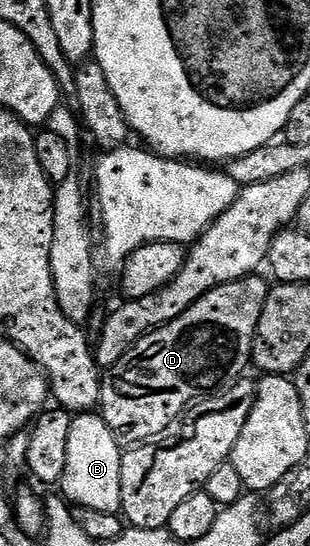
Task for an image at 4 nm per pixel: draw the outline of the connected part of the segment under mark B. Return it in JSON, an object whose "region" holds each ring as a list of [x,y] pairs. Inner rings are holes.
{"region":[[[88,411],[72,416],[69,427],[69,447],[65,458],[65,475],[61,482],[62,496],[75,507],[119,513],[123,508],[121,503],[123,455],[121,442],[113,435],[113,431],[109,431],[102,415],[95,411]]]}

